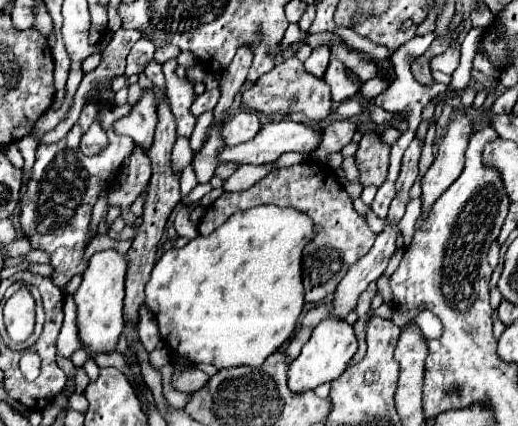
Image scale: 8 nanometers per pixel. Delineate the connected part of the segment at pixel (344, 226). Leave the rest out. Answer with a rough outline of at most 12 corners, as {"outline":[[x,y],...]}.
{"outline":[[329,165],[275,167],[223,193],[197,229],[267,203],[313,219],[305,303],[325,301],[375,241]]}

